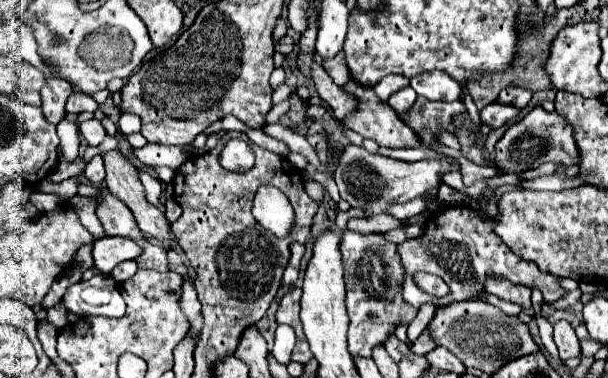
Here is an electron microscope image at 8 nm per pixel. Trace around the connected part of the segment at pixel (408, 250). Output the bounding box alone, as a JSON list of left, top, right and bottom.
[397,206,563,308]

